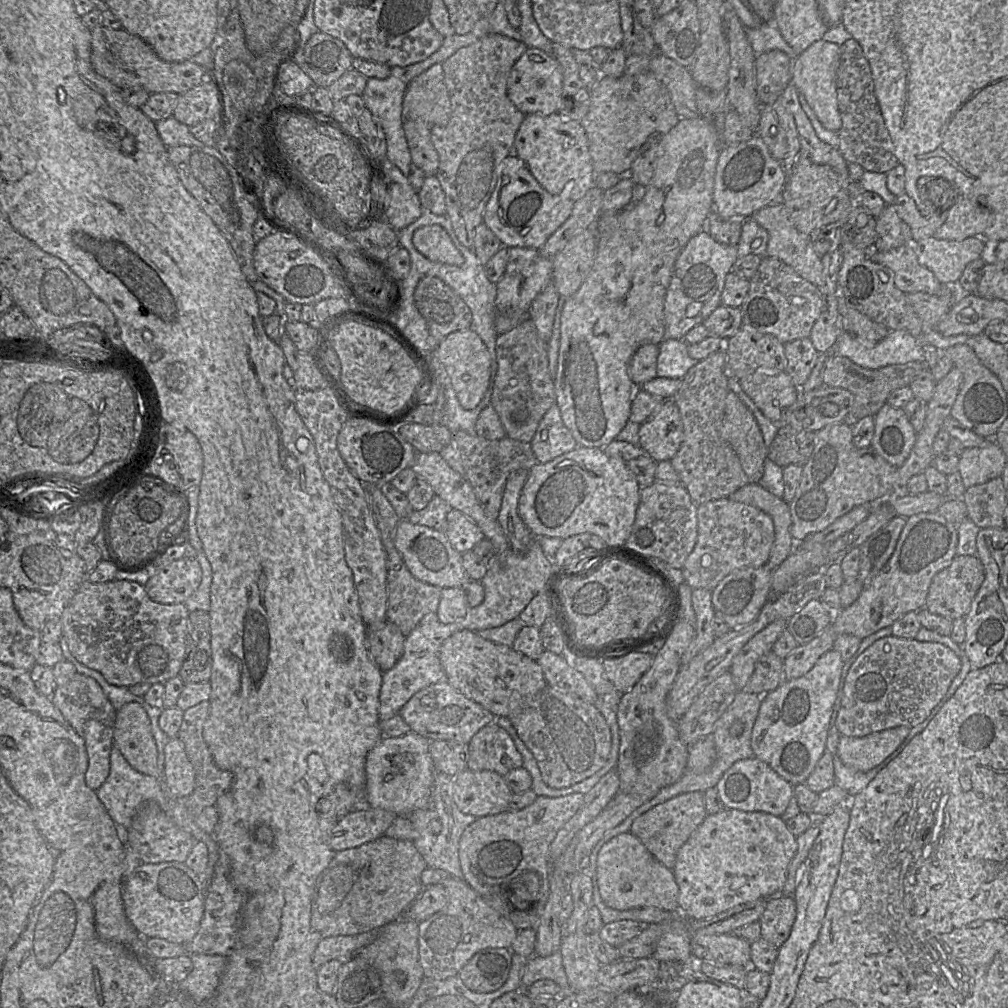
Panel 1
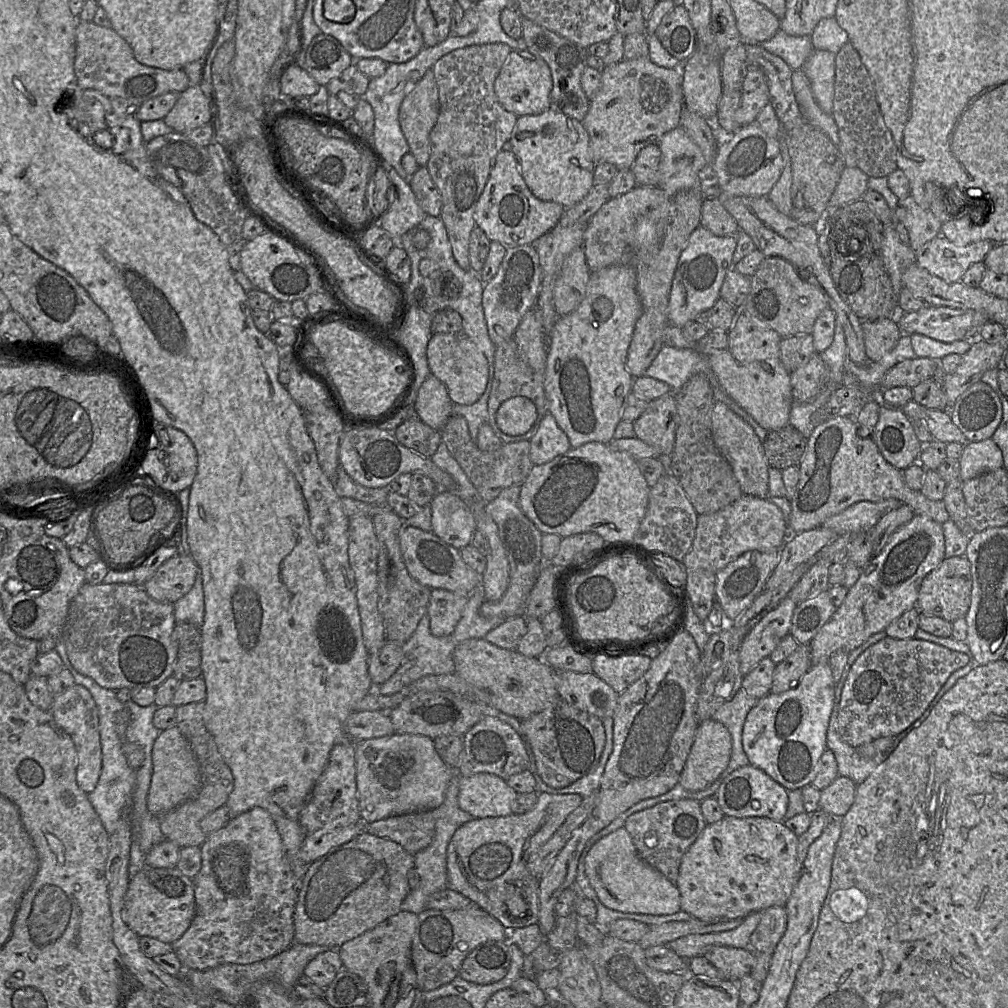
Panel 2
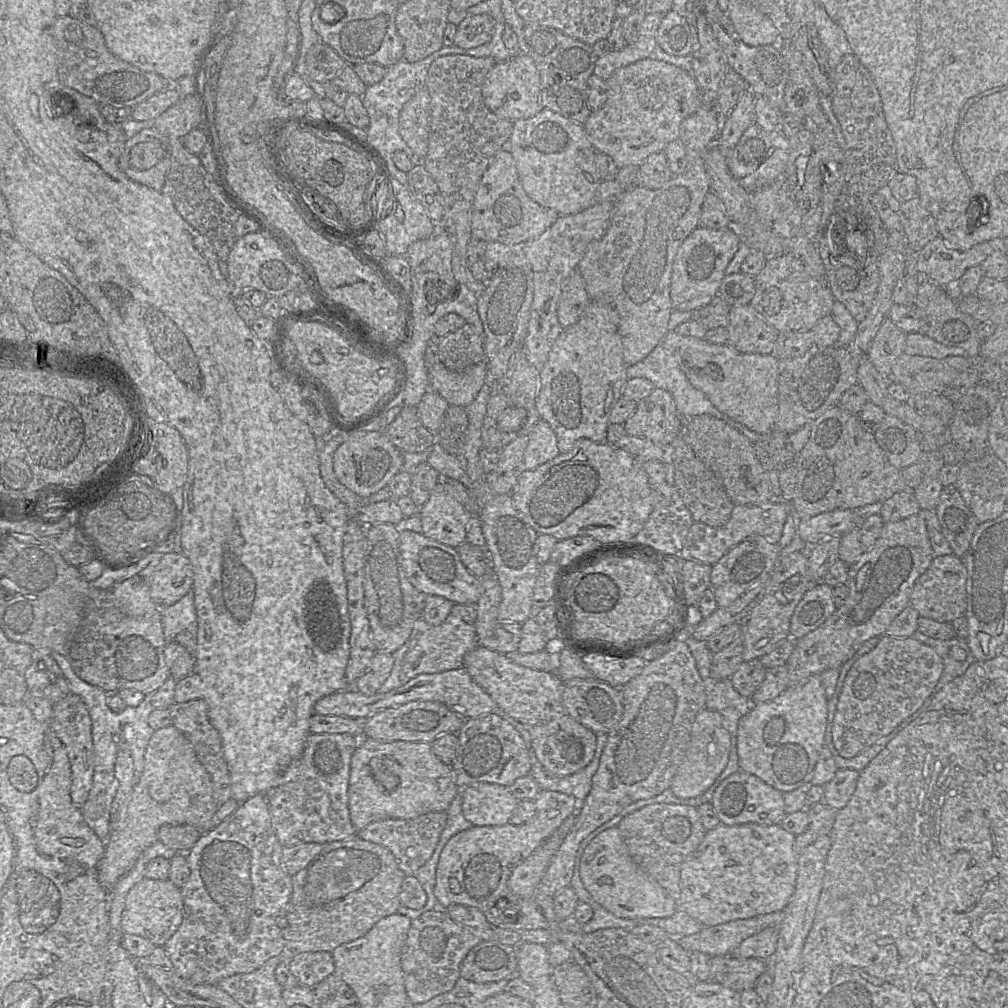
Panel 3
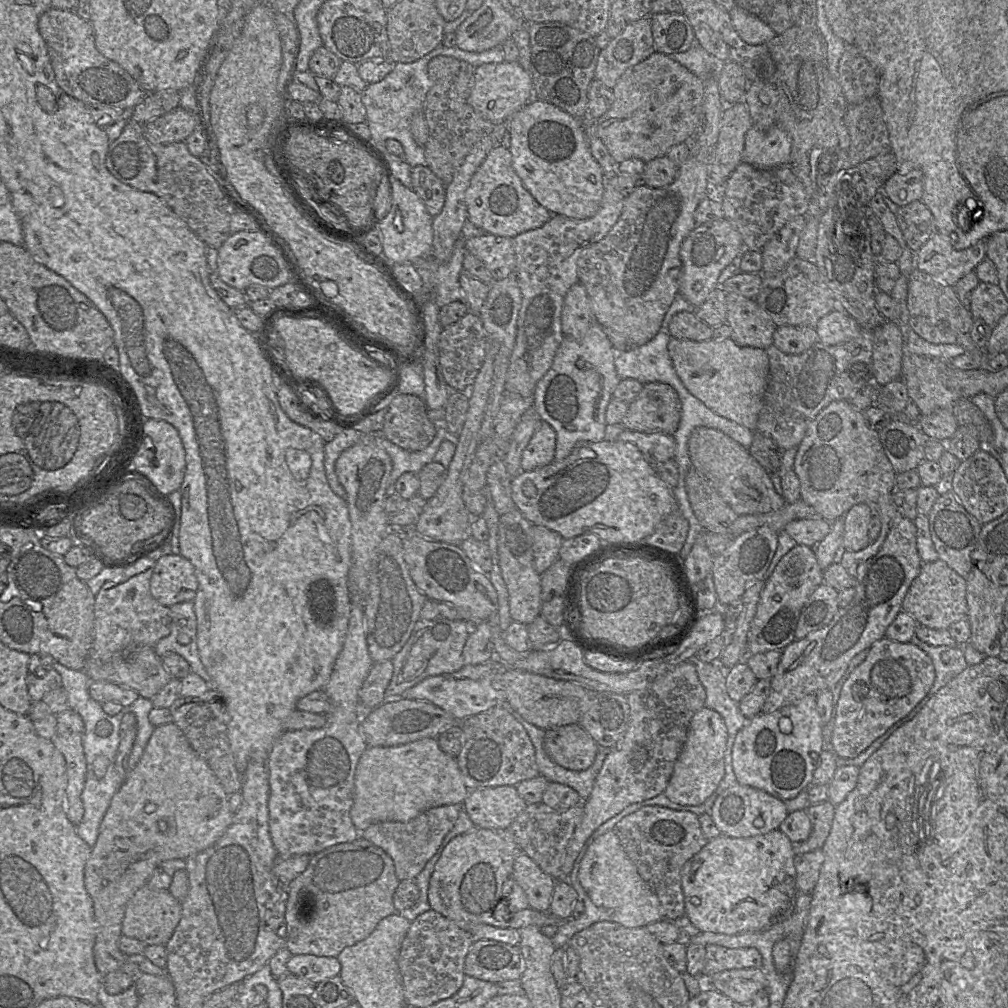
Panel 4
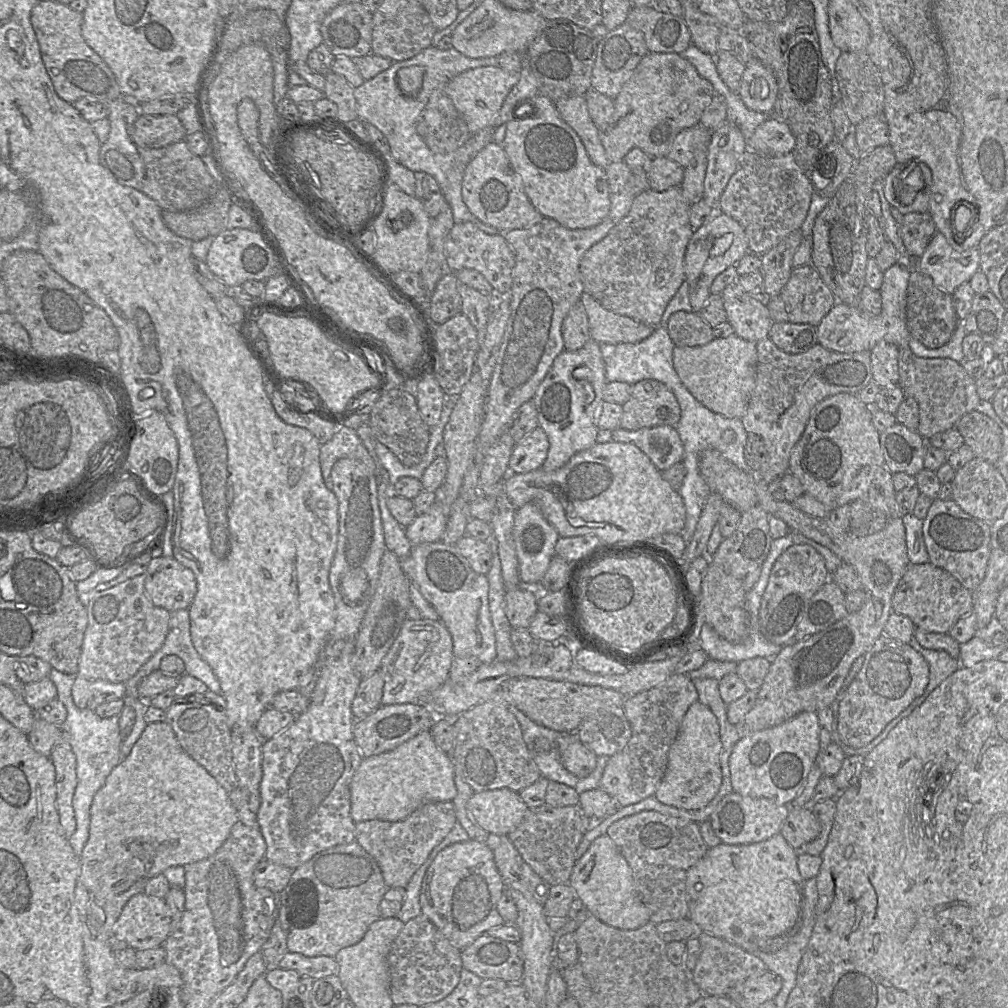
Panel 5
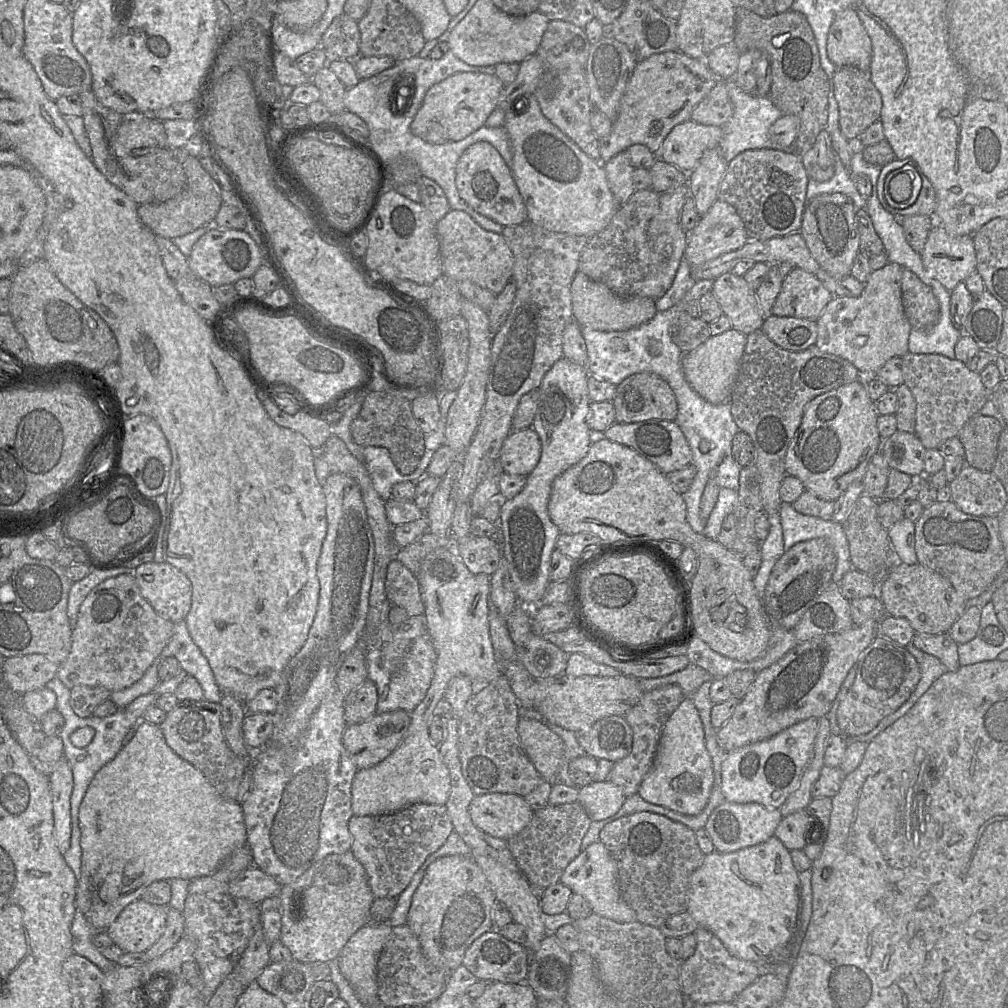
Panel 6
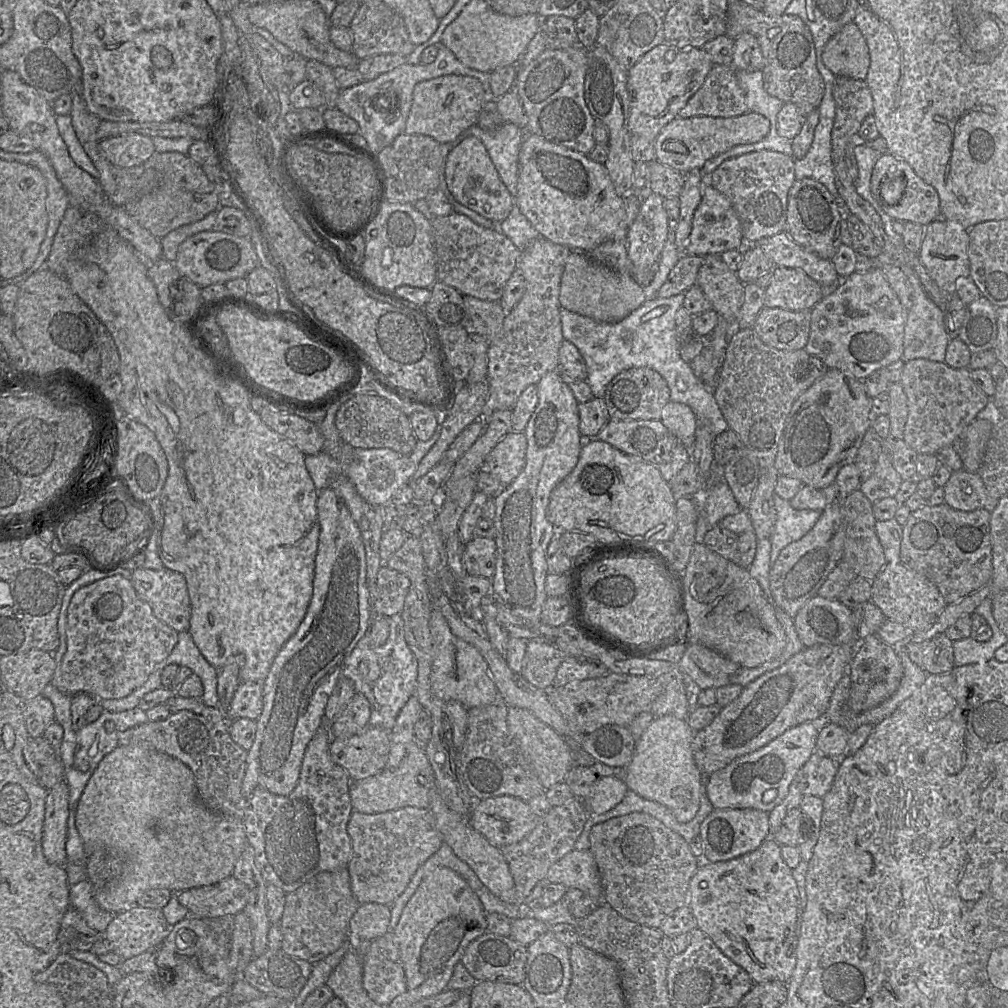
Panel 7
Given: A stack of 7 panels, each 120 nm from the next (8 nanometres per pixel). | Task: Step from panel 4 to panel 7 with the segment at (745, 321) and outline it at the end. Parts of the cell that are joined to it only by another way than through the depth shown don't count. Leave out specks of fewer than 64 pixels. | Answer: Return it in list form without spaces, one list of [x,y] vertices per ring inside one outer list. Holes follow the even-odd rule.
[[[720,255],[704,257],[697,285],[724,322],[736,324],[744,301],[745,284]]]

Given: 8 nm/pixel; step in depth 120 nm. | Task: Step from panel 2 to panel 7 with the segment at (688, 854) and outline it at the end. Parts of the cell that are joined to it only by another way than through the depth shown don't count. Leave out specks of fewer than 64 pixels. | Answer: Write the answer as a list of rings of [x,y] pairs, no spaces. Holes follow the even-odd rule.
[[[773,837],[759,848],[740,857],[722,862],[702,862],[690,880],[687,906],[691,909],[697,927],[706,933],[734,963],[751,976],[754,984],[780,981],[787,983],[797,960],[797,945],[805,905],[800,898],[791,869],[782,857],[781,845]]]

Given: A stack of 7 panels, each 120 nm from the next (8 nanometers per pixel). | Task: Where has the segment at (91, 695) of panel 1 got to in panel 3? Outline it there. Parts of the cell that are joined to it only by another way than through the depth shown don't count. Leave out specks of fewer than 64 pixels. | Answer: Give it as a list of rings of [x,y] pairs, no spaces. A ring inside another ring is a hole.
[[[69,693],[63,700],[53,704],[50,725],[68,754],[71,768],[71,800],[77,807],[82,807],[91,789],[94,774],[91,718],[83,700],[78,695]]]

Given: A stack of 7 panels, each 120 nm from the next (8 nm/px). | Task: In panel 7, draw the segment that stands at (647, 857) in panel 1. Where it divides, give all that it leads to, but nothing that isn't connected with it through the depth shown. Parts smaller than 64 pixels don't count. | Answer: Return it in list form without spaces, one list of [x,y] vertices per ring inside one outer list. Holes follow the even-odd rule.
[[[572,850],[553,864],[546,876],[551,884],[562,884],[568,889],[578,889],[587,894],[595,903],[604,903],[601,878],[591,851]]]

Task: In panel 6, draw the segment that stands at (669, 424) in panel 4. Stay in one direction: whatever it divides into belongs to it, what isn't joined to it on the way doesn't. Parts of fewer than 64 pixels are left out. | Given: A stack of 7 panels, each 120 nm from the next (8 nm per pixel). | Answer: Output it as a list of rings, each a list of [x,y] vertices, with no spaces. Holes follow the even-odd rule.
[[[640,372],[624,379],[617,385],[615,397],[611,402],[617,423],[637,423],[651,419],[675,421],[678,413],[673,390],[667,381],[652,372]]]

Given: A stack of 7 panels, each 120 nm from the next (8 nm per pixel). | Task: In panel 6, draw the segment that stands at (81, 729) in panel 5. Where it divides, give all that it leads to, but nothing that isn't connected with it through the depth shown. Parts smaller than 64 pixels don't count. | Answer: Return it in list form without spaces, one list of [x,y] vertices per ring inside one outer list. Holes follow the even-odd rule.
[[[54,677],[46,686],[56,694],[56,710],[64,718],[64,727],[60,733],[63,741],[63,757],[68,761],[73,774],[73,790],[70,798],[71,809],[71,843],[69,849],[63,854],[64,860],[73,871],[77,880],[80,879],[82,866],[82,850],[80,845],[81,831],[79,828],[79,807],[85,795],[85,792],[92,781],[94,775],[105,764],[111,761],[121,750],[121,748],[132,738],[135,726],[142,720],[137,719],[131,714],[127,714],[125,710],[118,710],[116,713],[98,718],[93,715],[87,718],[81,718],[75,714],[70,705],[70,689],[68,689],[58,677]],[[90,727],[94,729],[94,737],[92,741],[83,748],[74,746],[70,740],[71,734],[77,729]]]

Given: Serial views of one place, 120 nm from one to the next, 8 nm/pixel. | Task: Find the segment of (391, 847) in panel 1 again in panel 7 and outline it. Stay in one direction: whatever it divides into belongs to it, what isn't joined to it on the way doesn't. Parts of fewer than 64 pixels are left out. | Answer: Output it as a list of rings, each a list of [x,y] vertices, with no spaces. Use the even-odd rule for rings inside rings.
[[[348,868],[316,874],[295,891],[285,895],[279,922],[281,949],[310,963],[324,959],[349,938],[349,922],[358,907],[359,903],[351,891]]]

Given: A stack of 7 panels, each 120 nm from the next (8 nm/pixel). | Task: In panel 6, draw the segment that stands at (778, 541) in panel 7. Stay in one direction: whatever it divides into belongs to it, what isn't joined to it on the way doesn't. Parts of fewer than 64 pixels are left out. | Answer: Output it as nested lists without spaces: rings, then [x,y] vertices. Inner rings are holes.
[[[786,502],[781,503],[779,515],[783,529],[784,552],[796,543],[824,538],[833,547],[837,559],[832,580],[839,583],[843,576],[852,569],[849,544],[842,524],[832,519],[799,513],[791,503]]]

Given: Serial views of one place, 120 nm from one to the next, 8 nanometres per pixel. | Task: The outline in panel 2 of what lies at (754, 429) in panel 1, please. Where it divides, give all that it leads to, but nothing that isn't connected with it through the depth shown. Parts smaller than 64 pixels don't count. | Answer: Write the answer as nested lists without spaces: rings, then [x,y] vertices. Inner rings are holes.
[[[716,402],[712,412],[712,437],[715,446],[732,467],[745,495],[768,498],[769,464],[763,442],[752,426],[722,402]]]

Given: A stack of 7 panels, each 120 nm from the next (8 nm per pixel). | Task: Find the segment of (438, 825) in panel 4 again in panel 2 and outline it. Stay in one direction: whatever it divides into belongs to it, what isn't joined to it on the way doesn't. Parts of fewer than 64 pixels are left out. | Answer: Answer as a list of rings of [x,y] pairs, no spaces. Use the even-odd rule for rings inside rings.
[[[431,811],[391,816],[366,824],[365,832],[391,840],[415,856],[433,842],[435,819]]]

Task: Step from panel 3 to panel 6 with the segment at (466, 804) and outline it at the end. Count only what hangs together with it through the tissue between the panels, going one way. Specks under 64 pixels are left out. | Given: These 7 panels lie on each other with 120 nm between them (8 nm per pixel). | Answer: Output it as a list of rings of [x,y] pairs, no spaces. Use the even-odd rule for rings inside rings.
[[[512,793],[476,795],[469,812],[478,829],[506,841],[522,831],[534,813],[522,796]]]

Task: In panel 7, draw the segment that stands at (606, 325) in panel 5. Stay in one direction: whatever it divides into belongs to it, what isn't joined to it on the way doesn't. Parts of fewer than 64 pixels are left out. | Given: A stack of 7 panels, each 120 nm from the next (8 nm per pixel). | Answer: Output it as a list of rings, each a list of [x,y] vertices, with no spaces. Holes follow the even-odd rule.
[[[572,251],[567,258],[560,286],[562,308],[597,322],[616,323],[641,307],[646,300],[644,287],[630,273],[621,273],[595,262],[580,251]]]

